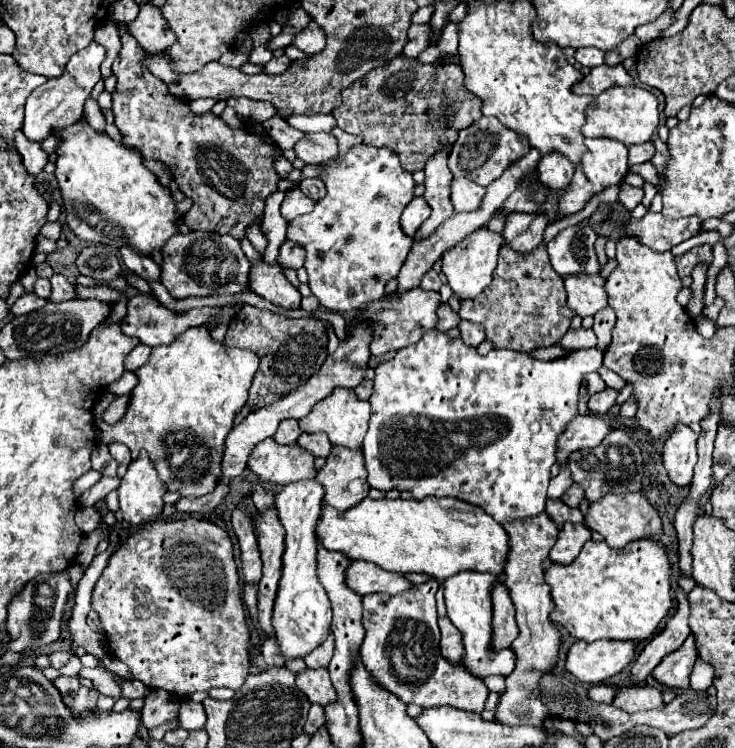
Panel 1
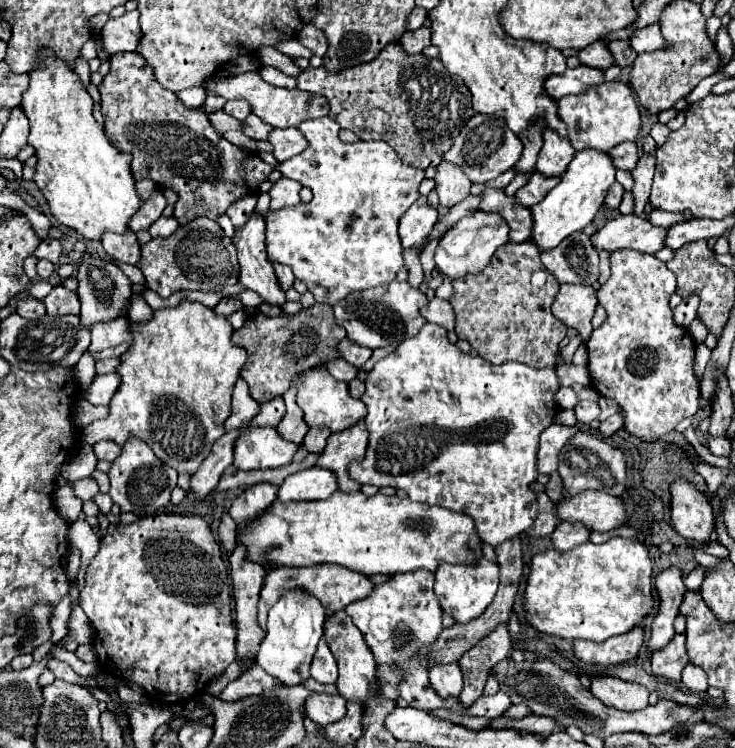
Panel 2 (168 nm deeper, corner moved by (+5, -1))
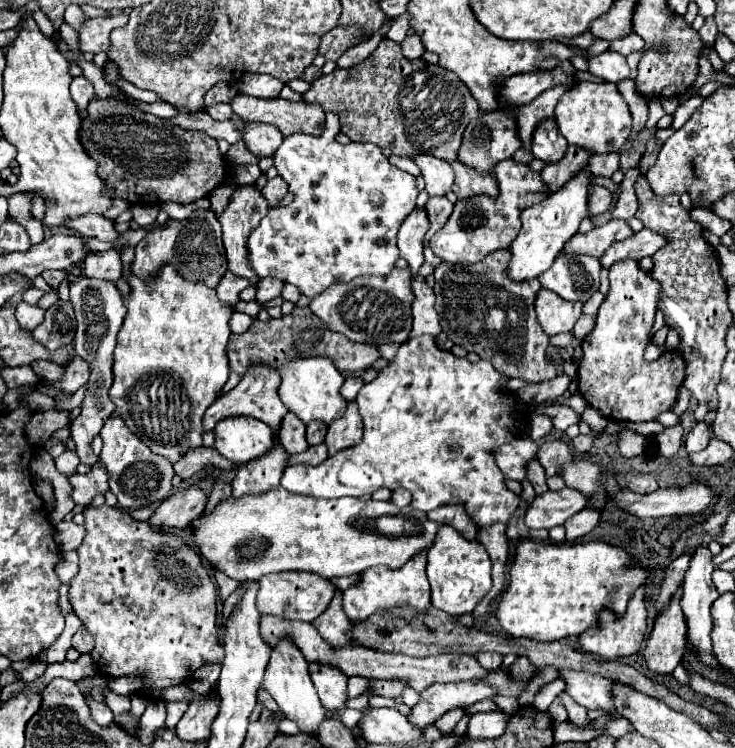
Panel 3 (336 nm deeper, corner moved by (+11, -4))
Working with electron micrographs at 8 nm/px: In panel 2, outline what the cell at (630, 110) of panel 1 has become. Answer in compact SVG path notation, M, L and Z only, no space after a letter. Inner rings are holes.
M621 81L601 83L597 87L589 87L579 95L565 95L557 101L557 115L567 125L569 141L575 151L581 149L605 149L623 143L635 141L641 127L641 113L631 89Z

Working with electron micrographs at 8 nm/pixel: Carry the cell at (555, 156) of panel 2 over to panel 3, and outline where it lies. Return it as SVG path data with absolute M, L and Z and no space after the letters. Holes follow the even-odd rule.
M549 118L541 122L533 134L533 156L545 164L555 164L565 156L565 150L567 142L561 138L555 120Z

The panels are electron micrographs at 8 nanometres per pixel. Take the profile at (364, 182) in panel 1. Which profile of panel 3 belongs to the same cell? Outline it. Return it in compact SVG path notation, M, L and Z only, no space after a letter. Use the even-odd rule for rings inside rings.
M327 114L325 130L319 136L297 132L283 140L273 162L277 174L289 184L289 192L293 192L295 198L289 206L271 208L247 240L251 268L259 278L271 276L295 284L307 298L319 296L335 282L351 282L353 278L367 274L389 274L399 258L397 230L403 218L415 208L419 194L417 178L393 166L381 148L365 142L351 142L343 146L335 140L339 132L339 117Z

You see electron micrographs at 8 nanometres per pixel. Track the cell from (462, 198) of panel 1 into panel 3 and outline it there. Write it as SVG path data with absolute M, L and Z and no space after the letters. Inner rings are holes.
M421 154L413 160L421 168L421 174L425 178L425 190L429 192L429 196L445 196L451 192L455 174L449 162L433 158L429 154Z

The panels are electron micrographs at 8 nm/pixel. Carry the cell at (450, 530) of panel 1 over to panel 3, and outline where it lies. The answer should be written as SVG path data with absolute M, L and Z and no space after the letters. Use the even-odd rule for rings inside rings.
M273 488L263 496L227 498L211 514L199 516L191 526L195 528L195 542L201 554L229 578L245 582L283 570L315 572L325 578L361 574L371 566L389 566L397 570L435 542L441 524L429 520L425 512L413 510L411 506L397 510L395 504L377 500L317 500ZM381 516L399 516L403 522L411 524L411 528L415 526L415 534L405 530L399 536L387 536L373 530L373 522Z

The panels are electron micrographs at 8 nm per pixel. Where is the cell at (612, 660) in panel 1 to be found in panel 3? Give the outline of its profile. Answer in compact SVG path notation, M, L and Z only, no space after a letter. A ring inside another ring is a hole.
M639 588L631 602L627 604L625 616L623 618L615 618L611 612L603 612L601 614L601 630L589 630L589 634L581 634L579 636L579 646L583 652L587 654L595 654L603 660L617 660L617 658L625 658L631 654L637 654L641 650L641 644L645 640L645 628L647 628L647 610L645 610L645 602L643 602L643 588Z

